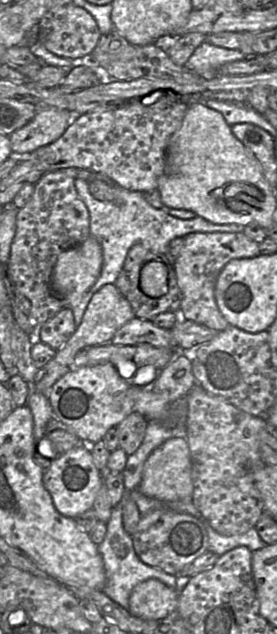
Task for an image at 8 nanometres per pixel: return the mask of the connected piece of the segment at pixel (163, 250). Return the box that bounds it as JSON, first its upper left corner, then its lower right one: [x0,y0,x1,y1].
[72,179,244,326]

